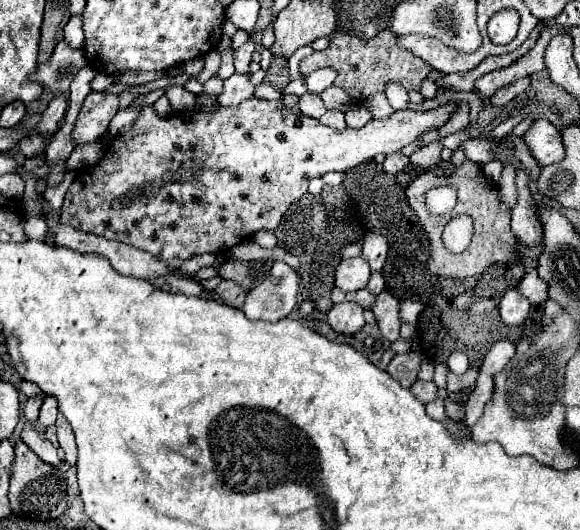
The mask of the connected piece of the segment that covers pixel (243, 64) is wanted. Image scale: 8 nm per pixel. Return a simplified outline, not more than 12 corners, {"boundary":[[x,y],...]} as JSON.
{"boundary":[[254,41],[234,51],[236,73],[250,73]]}

